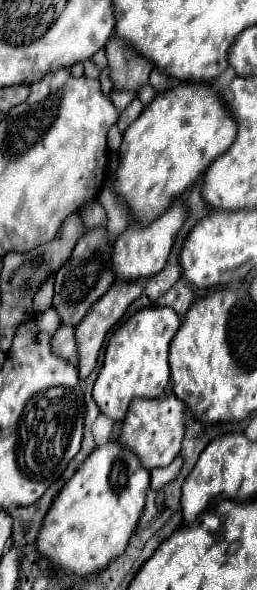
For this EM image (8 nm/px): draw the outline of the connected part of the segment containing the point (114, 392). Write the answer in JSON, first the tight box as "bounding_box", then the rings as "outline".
{"bounding_box":[94,307,180,421],"outline":[[[142,307],[128,321],[124,321],[110,337],[104,365],[94,383],[94,401],[100,411],[114,419],[122,421],[126,417],[128,405],[136,397],[160,397],[170,381],[170,363],[168,347],[176,331],[180,329],[180,317],[172,307]]]}

